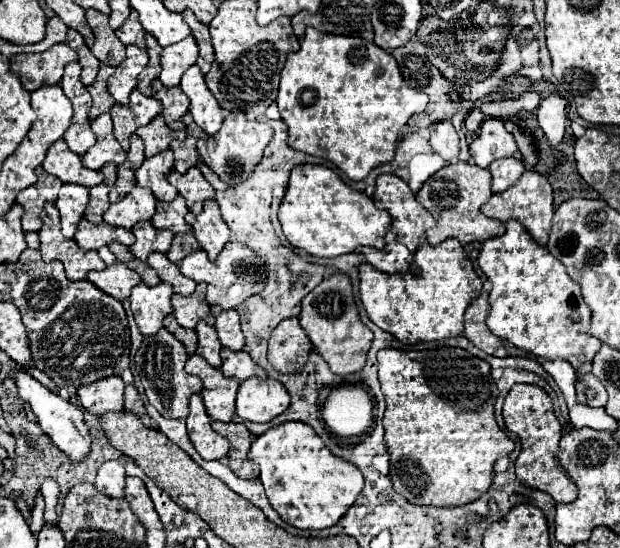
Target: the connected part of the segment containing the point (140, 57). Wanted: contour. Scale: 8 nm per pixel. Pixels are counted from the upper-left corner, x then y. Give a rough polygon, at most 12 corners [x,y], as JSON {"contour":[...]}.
{"contour":[[136,45],[108,79],[108,91],[120,105],[130,103],[148,55]]}

